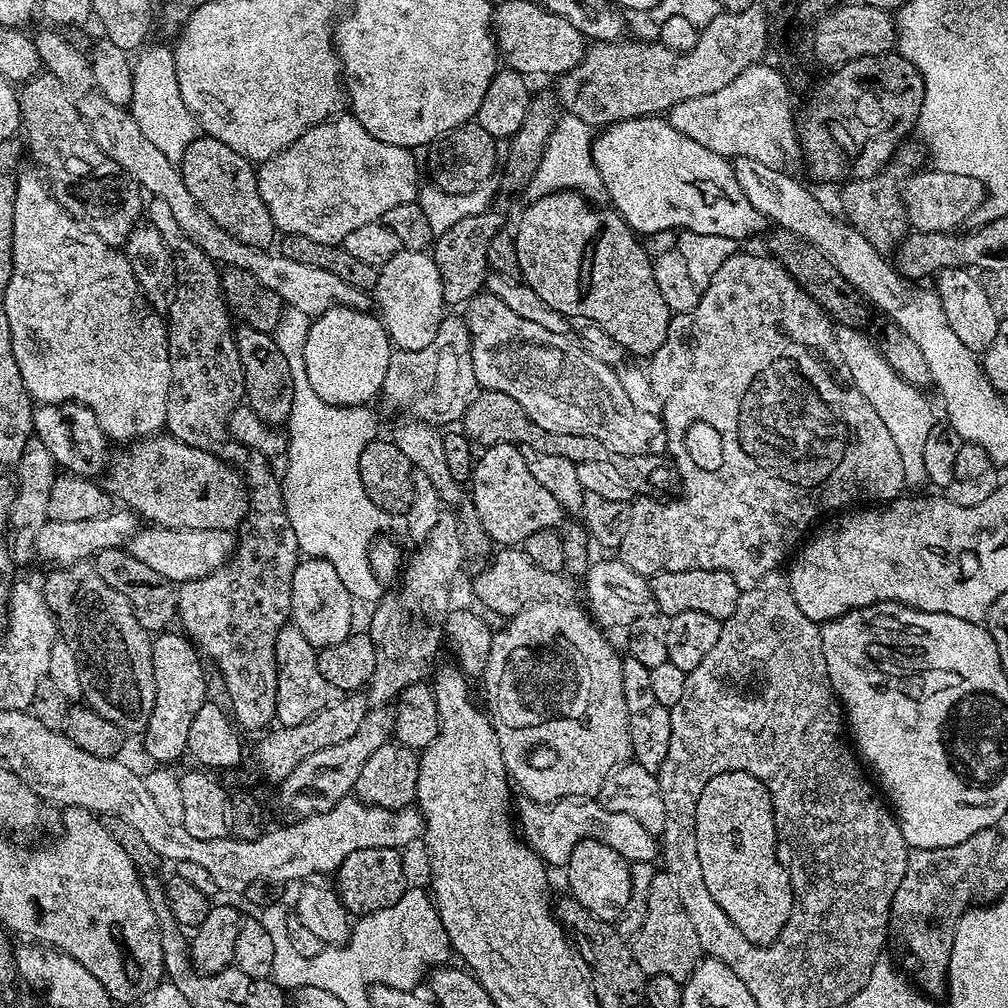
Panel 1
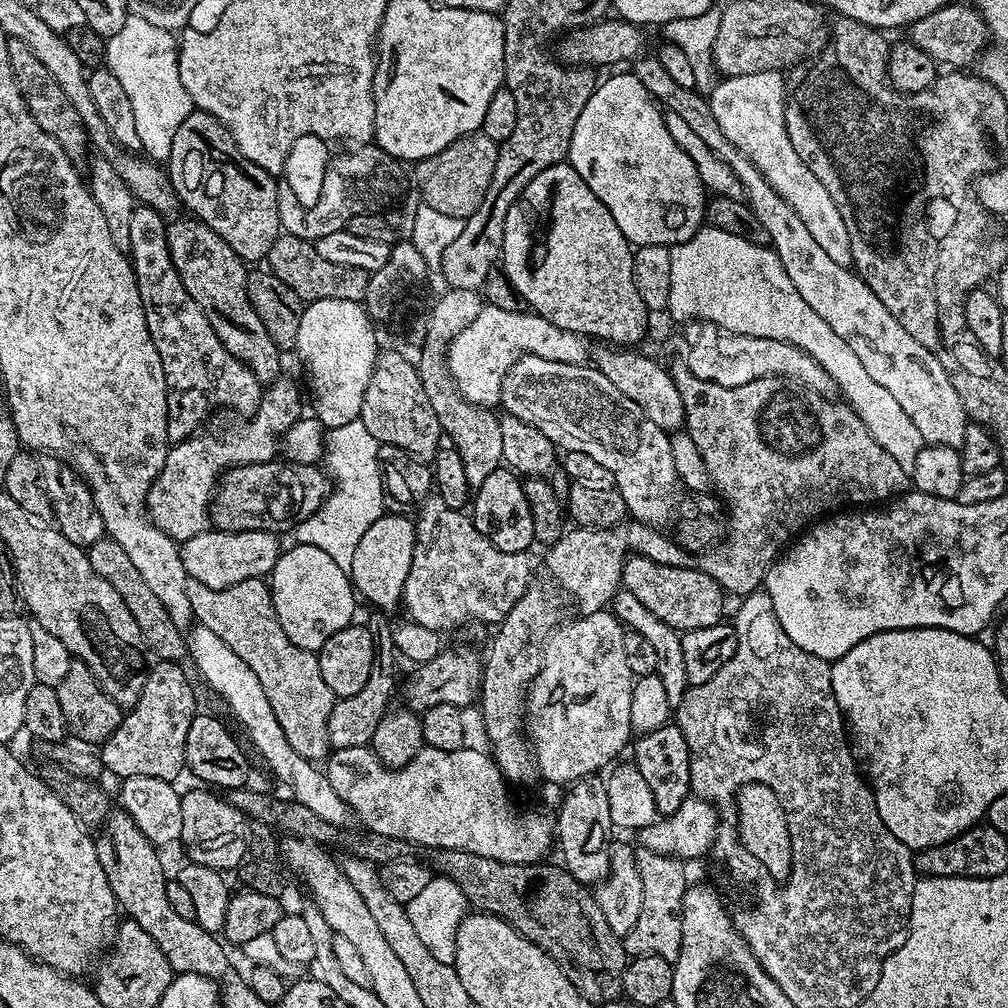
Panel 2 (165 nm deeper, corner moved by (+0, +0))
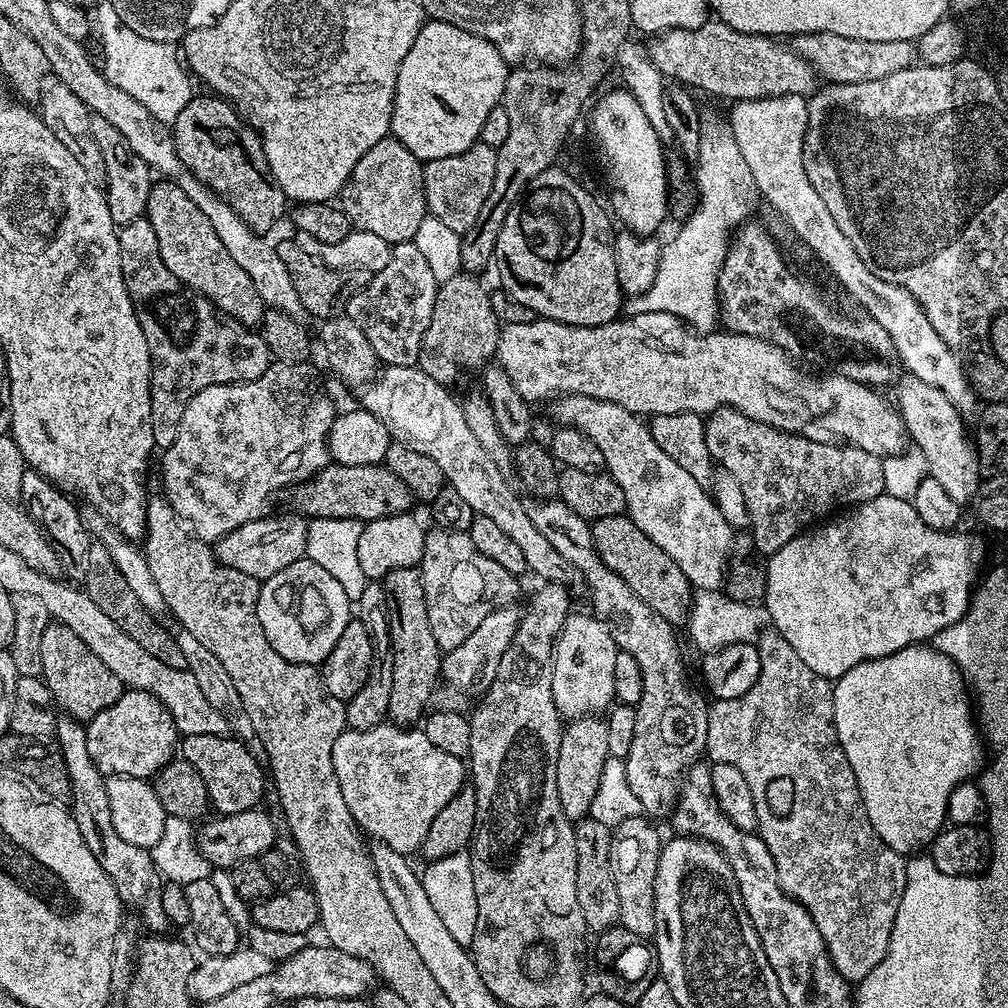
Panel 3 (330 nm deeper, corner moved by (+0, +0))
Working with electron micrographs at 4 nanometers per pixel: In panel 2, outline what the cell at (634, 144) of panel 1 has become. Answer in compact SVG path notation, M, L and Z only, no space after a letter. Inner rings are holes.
M635 71L613 72L616 72L613 76L605 80L603 77L597 83L590 94L590 102L582 106L582 114L578 114L578 122L574 122L567 163L578 170L582 182L586 182L586 186L598 194L598 202L602 202L602 206L614 214L614 222L618 222L618 230L622 230L629 244L671 246L686 242L705 223L706 189L702 178L698 176L698 170L694 170L694 162L690 162L678 142L670 138L661 105L646 90L646 86L638 82Z

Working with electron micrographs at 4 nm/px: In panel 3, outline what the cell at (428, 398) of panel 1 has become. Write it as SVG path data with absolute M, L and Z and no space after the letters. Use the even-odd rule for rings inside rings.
M633 312L625 315L623 318L614 319L608 324L590 326L589 328L586 326L570 326L569 324L543 318L537 318L534 322L505 324L501 327L500 341L496 347L494 356L506 370L506 374L510 374L510 378L514 382L518 394L522 394L522 398L529 402L544 399L547 401L557 394L563 394L565 396L589 396L590 398L598 398L606 402L614 402L618 406L622 406L626 410L636 413L641 418L651 418L653 416L661 416L662 414L694 414L695 416L707 417L708 413L719 408L737 408L739 412L746 414L751 420L757 420L763 424L770 424L773 428L780 428L783 432L805 436L811 440L818 441L820 444L836 444L839 442L844 446L861 448L862 450L866 450L866 454L874 454L881 458L885 456L899 456L906 447L904 420L900 417L899 411L889 401L888 405L876 393L879 391L875 387L863 384L862 382L854 382L850 378L835 374L812 374L816 376L804 377L799 372L801 369L797 367L792 357L786 352L783 352L777 344L773 344L771 340L754 338L753 336L727 330L708 330L701 334L699 331L689 327L680 317L669 312Z

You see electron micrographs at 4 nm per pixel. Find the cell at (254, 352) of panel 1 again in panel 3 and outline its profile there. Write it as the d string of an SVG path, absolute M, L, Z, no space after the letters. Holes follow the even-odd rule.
M157 179L150 190L146 218L150 226L154 226L154 238L158 238L158 254L162 254L162 262L166 262L166 270L178 278L185 288L200 296L205 296L220 312L230 318L249 326L259 325L263 320L266 305L254 290L254 282L250 282L250 274L230 258L226 246L214 234L214 226L206 219L206 214L190 202L190 197L182 191L173 180Z

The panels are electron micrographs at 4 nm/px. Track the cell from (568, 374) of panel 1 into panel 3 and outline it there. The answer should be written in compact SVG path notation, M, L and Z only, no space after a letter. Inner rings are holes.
M560 394L551 404L557 425L577 428L602 450L604 468L624 491L628 519L636 523L654 546L662 546L662 550L678 562L678 570L686 574L693 589L717 591L723 585L730 563L734 529L713 503L709 489L701 481L690 478L690 474L654 442L651 427L636 413L614 402L589 396Z

